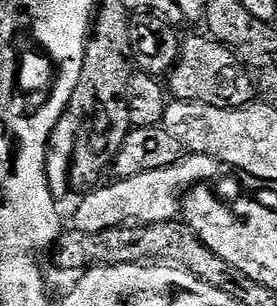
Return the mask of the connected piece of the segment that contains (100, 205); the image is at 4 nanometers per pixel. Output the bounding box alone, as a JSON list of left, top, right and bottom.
[73,154,213,233]

